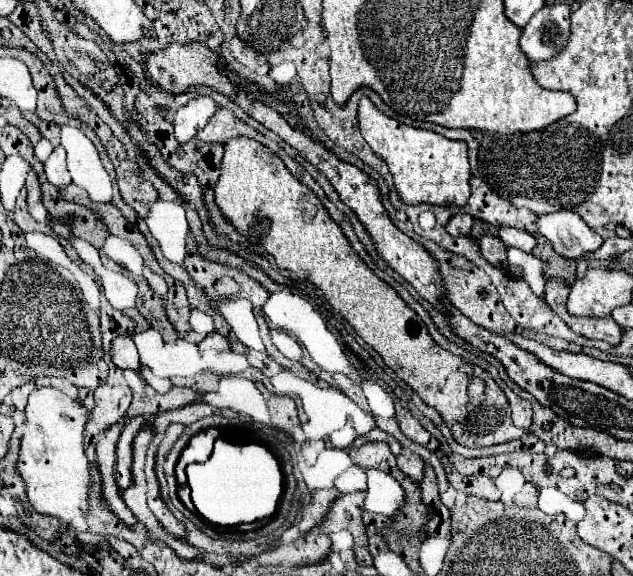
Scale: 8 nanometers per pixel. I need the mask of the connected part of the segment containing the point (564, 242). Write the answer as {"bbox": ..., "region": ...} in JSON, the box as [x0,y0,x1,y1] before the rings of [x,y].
{"bbox":[535,211,603,259],"region":[[[573,211],[539,215],[535,225],[539,235],[543,235],[553,249],[567,259],[579,259],[585,253],[599,249],[603,243],[603,239]]]}

